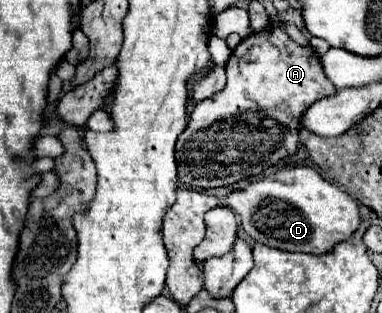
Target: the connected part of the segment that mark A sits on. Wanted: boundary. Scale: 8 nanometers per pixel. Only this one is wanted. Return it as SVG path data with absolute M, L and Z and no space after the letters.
M273 21L263 31L245 37L231 53L225 71L227 71L225 89L217 91L213 97L199 101L195 105L185 131L177 139L175 155L179 165L179 179L191 187L199 189L229 187L239 183L241 179L263 173L267 167L273 167L283 157L291 155L289 133L291 133L291 117L295 117L295 111L305 111L309 109L311 103L319 101L325 95L335 93L333 83L325 77L321 69L319 55L313 51L309 43L307 45L295 43L287 35L283 21Z

